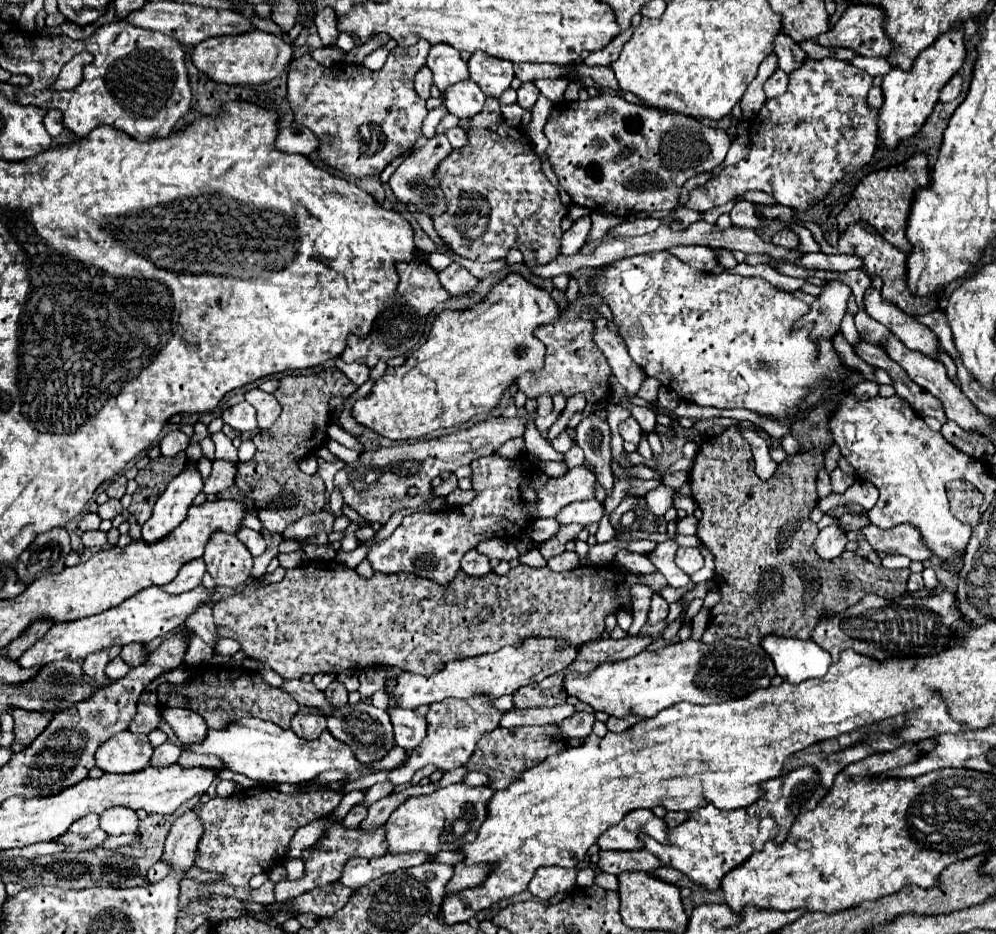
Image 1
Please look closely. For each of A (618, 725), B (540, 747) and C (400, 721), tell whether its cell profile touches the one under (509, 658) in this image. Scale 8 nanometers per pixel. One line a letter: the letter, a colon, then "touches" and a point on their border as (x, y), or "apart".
A: apart
B: apart
C: touches (405, 709)

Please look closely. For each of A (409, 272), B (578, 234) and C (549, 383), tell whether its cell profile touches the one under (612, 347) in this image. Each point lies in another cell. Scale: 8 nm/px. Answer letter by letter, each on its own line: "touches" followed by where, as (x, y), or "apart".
A: apart
B: apart
C: touches (602, 352)

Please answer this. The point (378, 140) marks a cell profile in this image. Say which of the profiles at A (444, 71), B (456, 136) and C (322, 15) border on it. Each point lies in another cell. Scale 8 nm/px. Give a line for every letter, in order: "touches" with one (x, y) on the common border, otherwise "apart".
A: touches (427, 54)
B: apart
C: touches (317, 30)

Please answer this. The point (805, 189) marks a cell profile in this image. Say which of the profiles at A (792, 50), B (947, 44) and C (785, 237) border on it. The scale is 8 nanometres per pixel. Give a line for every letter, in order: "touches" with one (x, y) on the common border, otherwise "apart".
A: touches (798, 66)
B: touches (877, 127)
C: apart

